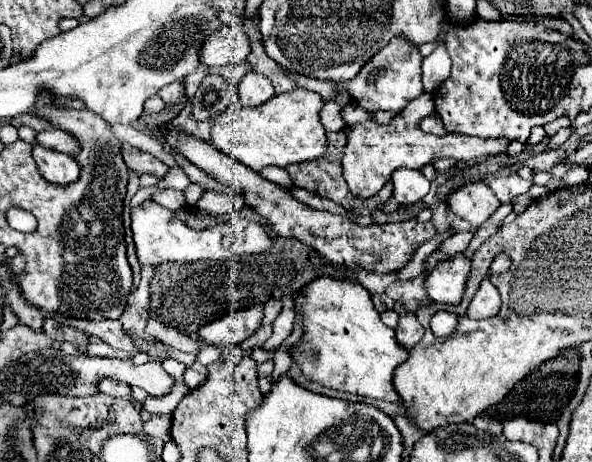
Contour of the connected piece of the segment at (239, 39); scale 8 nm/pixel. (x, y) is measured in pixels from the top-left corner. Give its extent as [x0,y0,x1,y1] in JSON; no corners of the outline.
[200,26,250,66]

